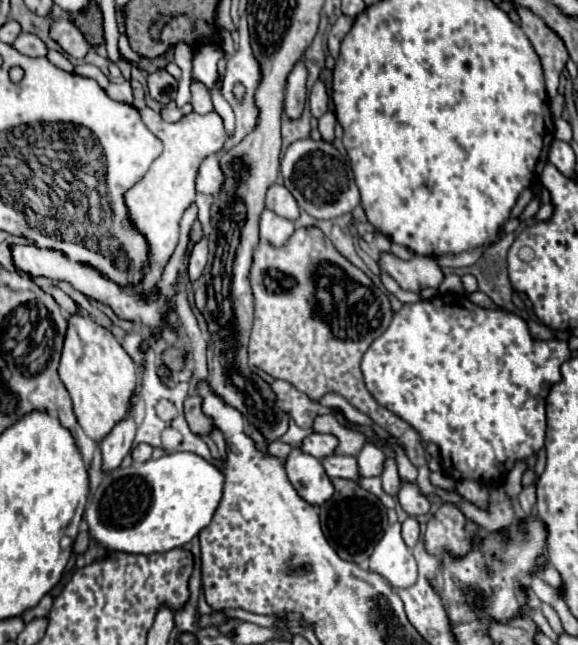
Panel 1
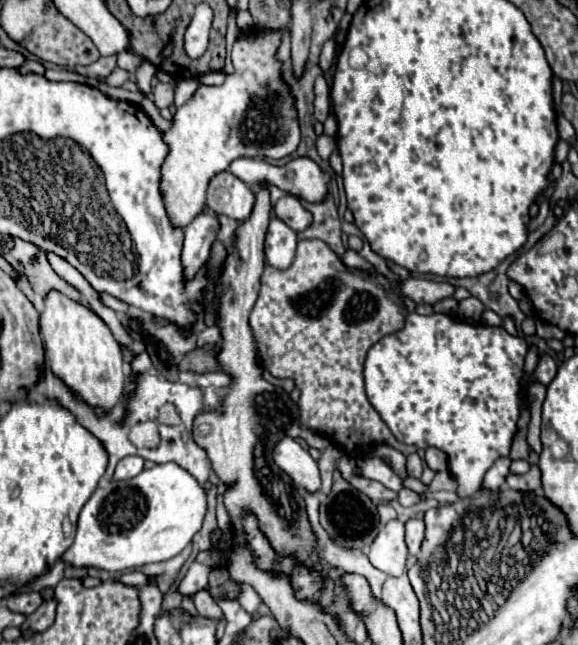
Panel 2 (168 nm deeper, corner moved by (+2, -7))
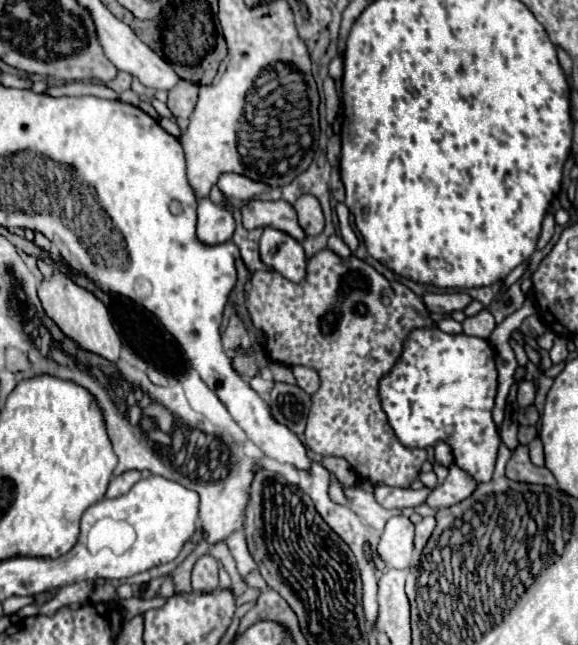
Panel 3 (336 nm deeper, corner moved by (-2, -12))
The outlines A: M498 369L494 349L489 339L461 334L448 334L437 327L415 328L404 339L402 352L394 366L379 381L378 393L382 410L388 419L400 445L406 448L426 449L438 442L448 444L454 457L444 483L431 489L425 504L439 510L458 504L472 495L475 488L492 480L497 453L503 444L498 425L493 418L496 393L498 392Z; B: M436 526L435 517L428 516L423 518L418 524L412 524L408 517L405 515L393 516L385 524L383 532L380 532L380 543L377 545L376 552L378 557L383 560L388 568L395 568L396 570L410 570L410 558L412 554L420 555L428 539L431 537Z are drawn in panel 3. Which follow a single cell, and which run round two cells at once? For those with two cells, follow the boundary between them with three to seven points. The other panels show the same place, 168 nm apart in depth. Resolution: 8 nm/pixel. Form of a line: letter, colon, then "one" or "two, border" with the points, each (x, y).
A: two, border (453, 465), (455, 464), (463, 469), (479, 484)
B: two, border (415, 524), (413, 544), (416, 553)

